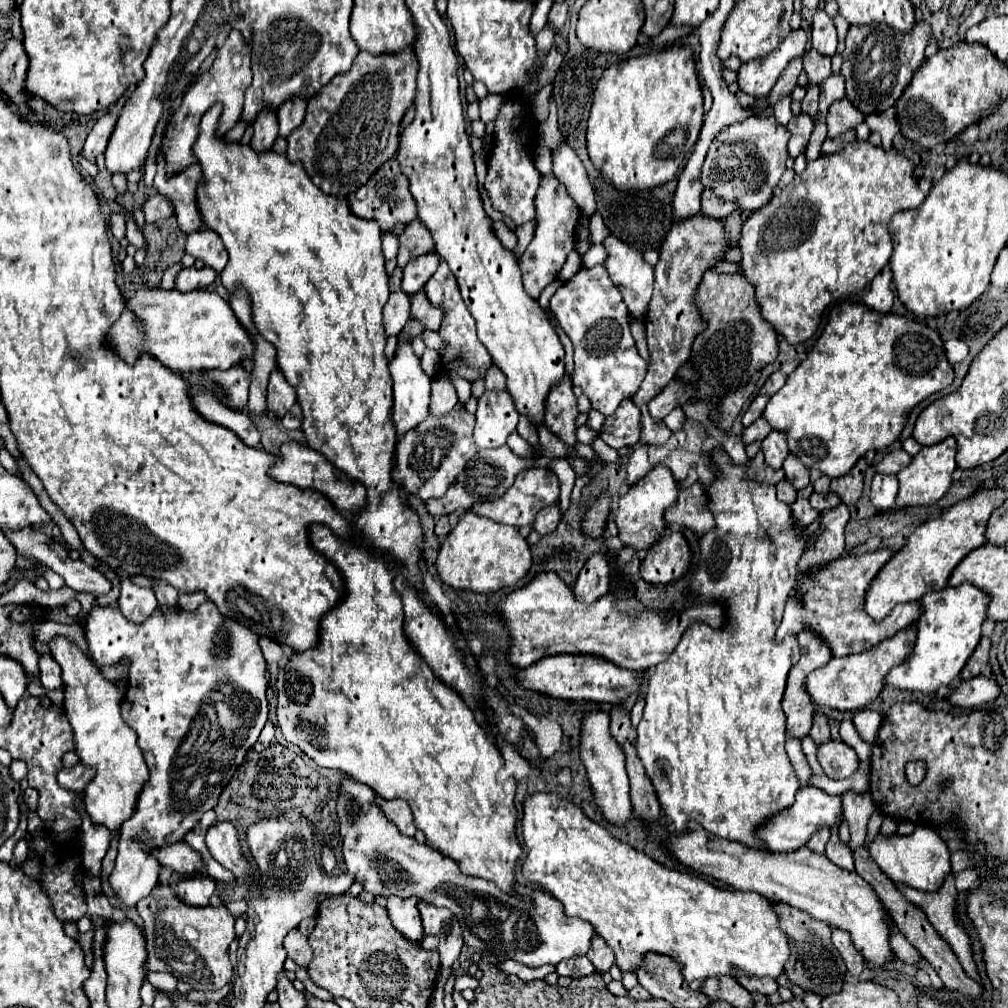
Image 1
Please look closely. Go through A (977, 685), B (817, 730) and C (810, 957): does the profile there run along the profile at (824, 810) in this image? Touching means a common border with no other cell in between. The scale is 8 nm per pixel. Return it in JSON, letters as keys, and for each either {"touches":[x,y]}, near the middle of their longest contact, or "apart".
{"A":"apart","B":"apart","C":"apart"}

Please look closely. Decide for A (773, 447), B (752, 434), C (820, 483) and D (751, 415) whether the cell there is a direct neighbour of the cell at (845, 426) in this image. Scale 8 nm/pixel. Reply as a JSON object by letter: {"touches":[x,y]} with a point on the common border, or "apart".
{"A":{"touches":[786,437]},"B":{"touches":[767,422]},"C":{"touches":[821,472]},"D":{"touches":[765,407]}}

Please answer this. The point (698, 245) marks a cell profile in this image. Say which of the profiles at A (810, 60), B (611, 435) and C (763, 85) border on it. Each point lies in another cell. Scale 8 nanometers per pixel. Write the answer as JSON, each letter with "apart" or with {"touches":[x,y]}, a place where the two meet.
{"A":"apart","B":{"touches":[635,403]},"C":"apart"}

